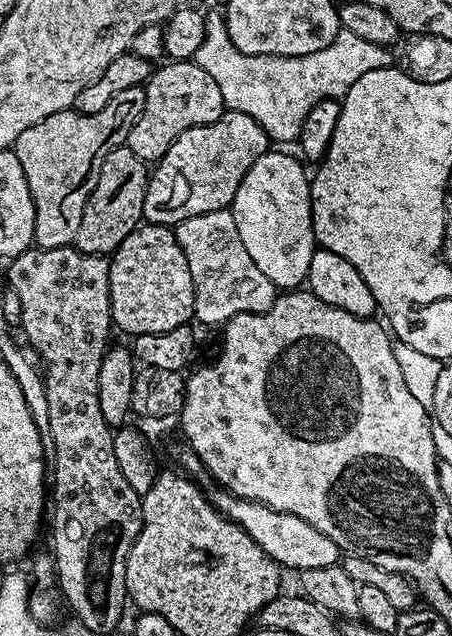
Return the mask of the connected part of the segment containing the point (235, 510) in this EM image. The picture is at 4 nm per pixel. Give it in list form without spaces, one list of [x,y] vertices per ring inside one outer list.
[[[215,488],[215,491],[210,491],[209,497],[211,505],[219,513],[225,515],[230,522],[236,522],[245,532],[249,532],[249,536],[253,536],[255,543],[274,562],[279,563],[280,567],[287,569],[288,566],[292,572],[298,572],[309,568],[329,568],[340,561],[339,546],[333,544],[333,540],[329,540],[329,536],[317,532],[317,528],[313,528],[313,524],[301,520],[301,516],[274,510],[264,502],[238,498],[236,494],[222,488]]]

